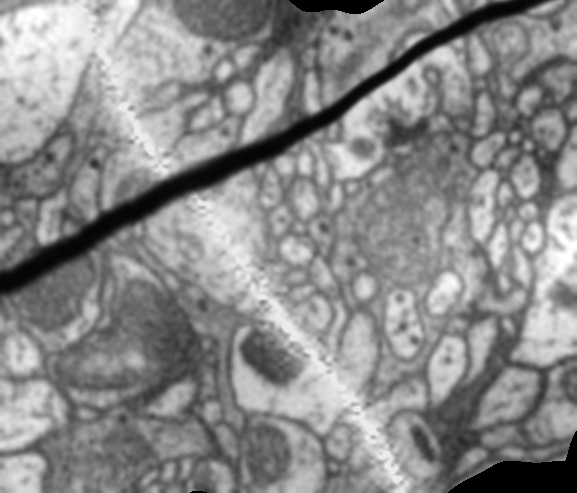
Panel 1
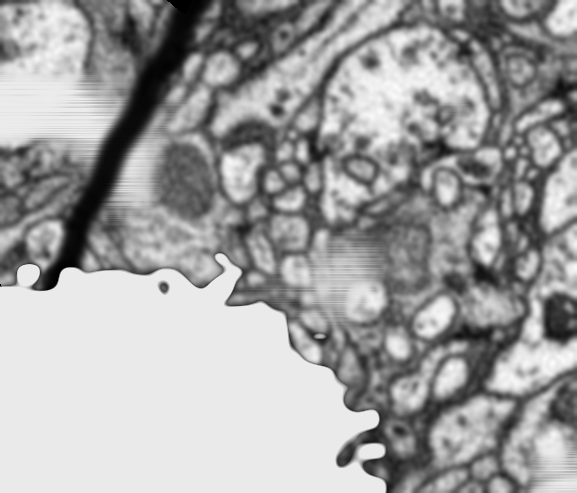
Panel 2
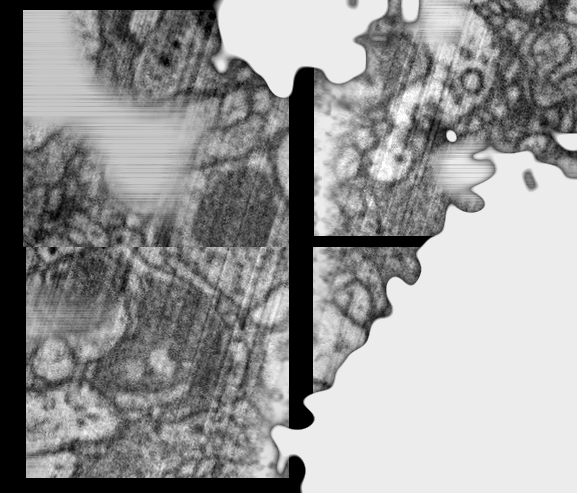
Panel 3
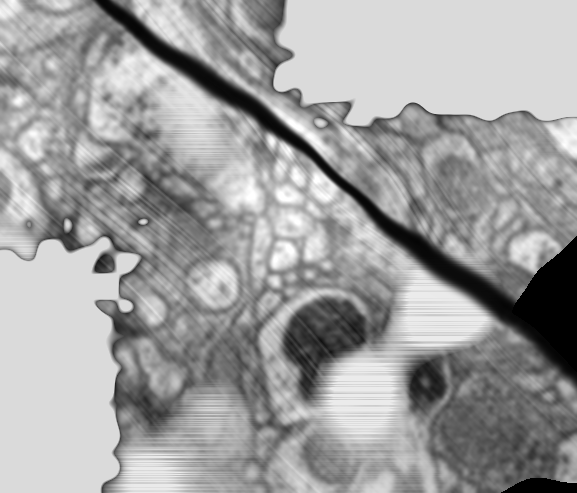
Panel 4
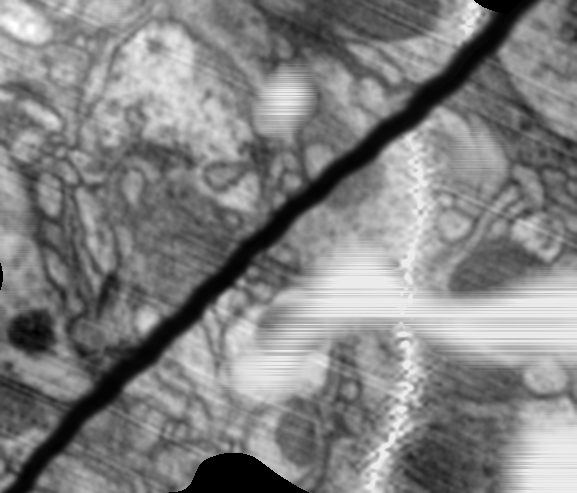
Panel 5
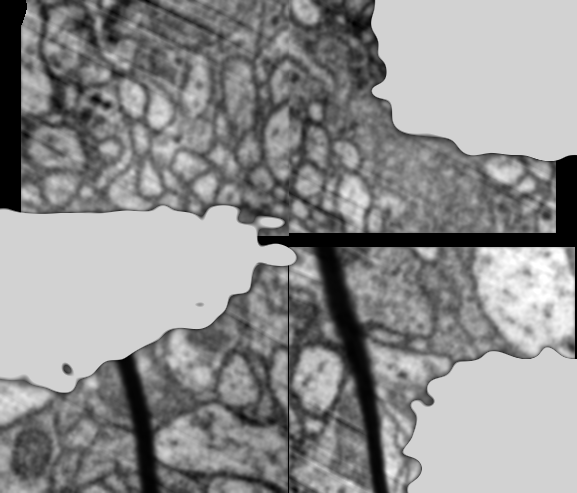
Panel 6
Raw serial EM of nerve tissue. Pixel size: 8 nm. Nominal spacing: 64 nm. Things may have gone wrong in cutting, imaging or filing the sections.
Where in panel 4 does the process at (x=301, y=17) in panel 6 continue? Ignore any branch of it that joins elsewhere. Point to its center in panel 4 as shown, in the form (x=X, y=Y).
(x=0, y=2)

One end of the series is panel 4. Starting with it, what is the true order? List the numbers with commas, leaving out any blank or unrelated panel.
4, 2, 5, 1, 3, 6

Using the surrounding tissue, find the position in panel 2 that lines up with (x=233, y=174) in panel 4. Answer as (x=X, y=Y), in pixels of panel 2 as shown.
(x=347, y=187)

